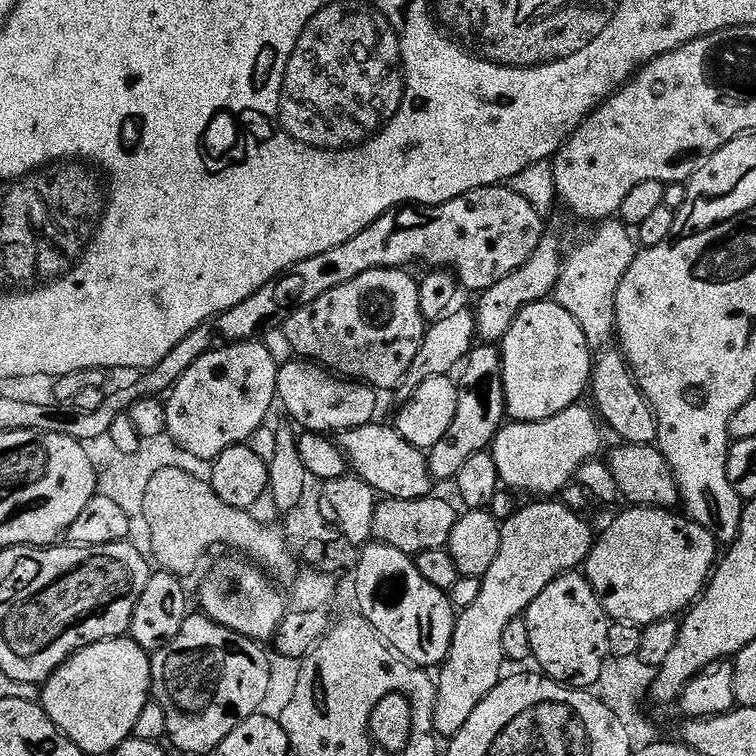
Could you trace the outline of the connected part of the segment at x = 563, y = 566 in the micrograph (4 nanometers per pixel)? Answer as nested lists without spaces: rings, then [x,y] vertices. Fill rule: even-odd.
[[[563,502],[532,503],[536,504],[528,504],[525,508],[517,507],[513,515],[501,523],[498,558],[494,558],[490,570],[486,570],[480,580],[478,598],[474,598],[474,603],[457,615],[448,657],[439,665],[440,676],[436,680],[434,726],[437,737],[451,738],[458,735],[462,726],[466,726],[470,714],[474,714],[476,707],[488,697],[490,690],[500,685],[506,667],[502,650],[502,633],[506,631],[506,626],[521,619],[528,611],[530,602],[534,602],[534,598],[538,598],[538,594],[542,594],[542,590],[546,590],[546,586],[550,586],[554,578],[577,571],[592,552],[594,531],[592,532],[591,526],[583,520],[584,516],[579,511],[572,511]]]

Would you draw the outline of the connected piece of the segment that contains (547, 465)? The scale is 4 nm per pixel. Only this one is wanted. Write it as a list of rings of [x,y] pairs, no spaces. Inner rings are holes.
[[[573,406],[542,422],[508,422],[492,439],[491,453],[501,485],[513,493],[533,492],[536,498],[552,498],[576,479],[577,470],[600,453],[598,416],[591,407]]]

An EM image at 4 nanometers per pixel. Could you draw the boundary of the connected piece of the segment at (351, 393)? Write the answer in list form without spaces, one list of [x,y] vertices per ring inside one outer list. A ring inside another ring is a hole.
[[[315,362],[279,365],[276,394],[279,403],[284,403],[285,410],[292,415],[291,423],[296,426],[301,424],[301,429],[309,432],[339,434],[347,428],[361,428],[377,419],[377,389],[370,388],[363,382],[349,382],[347,379],[337,378]]]

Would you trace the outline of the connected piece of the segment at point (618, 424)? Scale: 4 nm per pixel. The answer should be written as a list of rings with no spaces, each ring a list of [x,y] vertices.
[[[604,350],[595,357],[592,366],[592,379],[590,381],[590,397],[599,419],[612,427],[612,432],[625,444],[651,444],[656,443],[656,415],[648,405],[647,398],[636,385],[627,360],[616,350]]]

